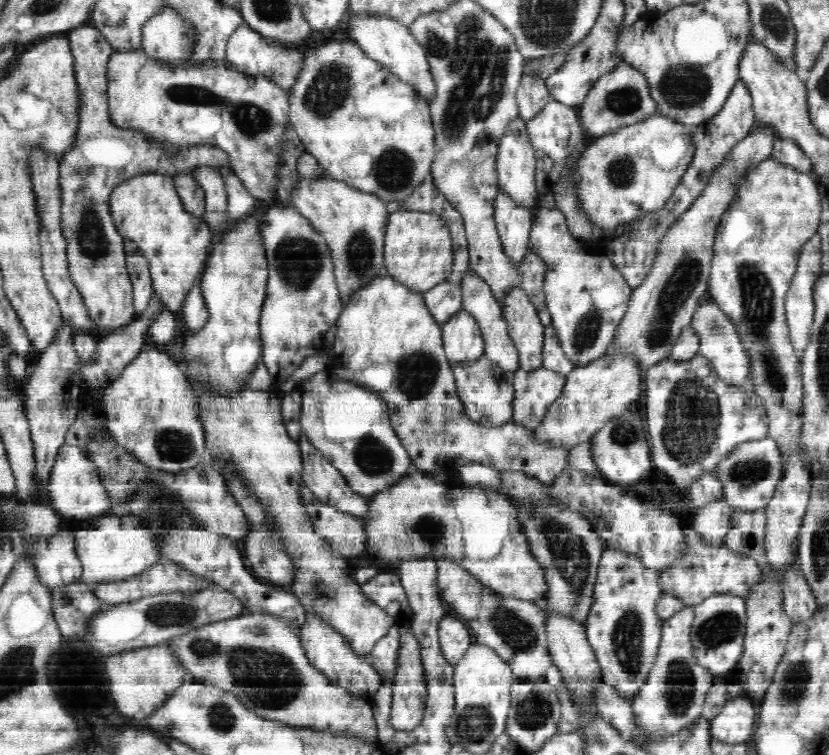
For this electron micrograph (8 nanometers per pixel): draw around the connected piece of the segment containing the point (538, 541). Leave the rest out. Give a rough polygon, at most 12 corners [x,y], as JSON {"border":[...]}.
{"border":[[455,464],[460,485],[502,488],[543,566],[553,616],[586,626],[603,540],[541,482]]}

